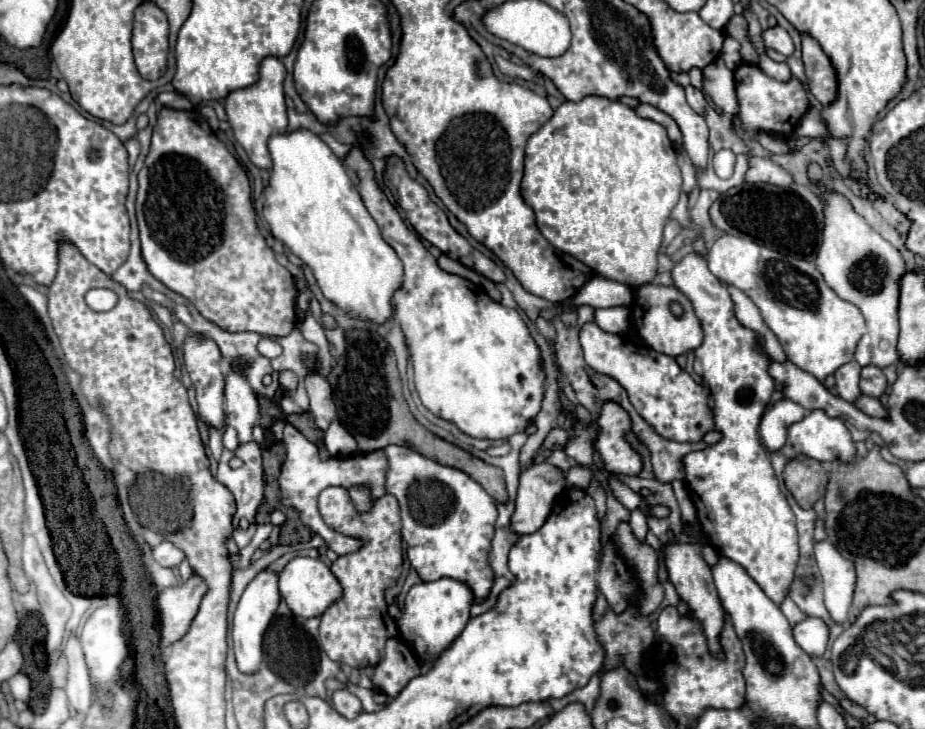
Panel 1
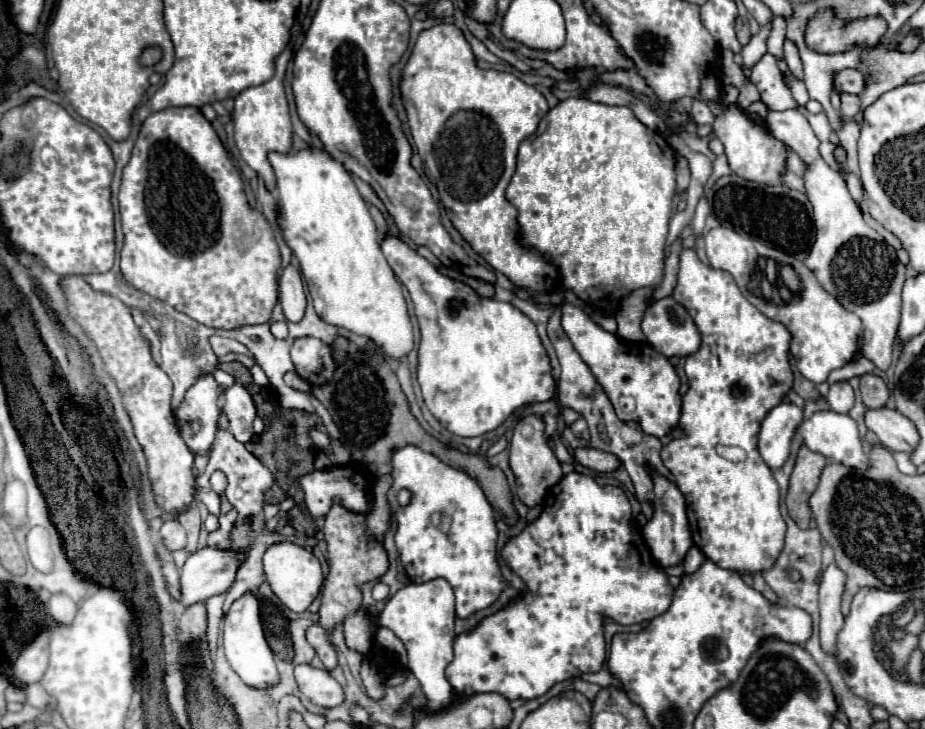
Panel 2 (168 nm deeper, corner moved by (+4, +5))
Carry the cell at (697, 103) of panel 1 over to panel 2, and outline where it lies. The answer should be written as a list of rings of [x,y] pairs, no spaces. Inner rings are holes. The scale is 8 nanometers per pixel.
[[[694,101],[694,105],[692,105],[692,121],[694,121],[696,125],[712,125],[712,123],[714,123],[714,115],[712,115],[712,111],[708,109],[706,103]]]

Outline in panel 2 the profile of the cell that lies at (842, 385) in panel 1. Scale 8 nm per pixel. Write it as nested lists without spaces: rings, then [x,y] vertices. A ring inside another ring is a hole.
[[[840,381],[830,385],[830,391],[826,395],[826,401],[832,411],[836,413],[848,413],[854,405],[854,391],[848,381]]]

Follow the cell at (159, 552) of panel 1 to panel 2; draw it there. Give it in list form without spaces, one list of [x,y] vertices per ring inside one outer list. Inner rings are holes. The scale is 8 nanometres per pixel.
[[[166,521],[160,529],[160,537],[170,551],[184,549],[184,545],[186,545],[186,531],[182,529],[180,521]]]

